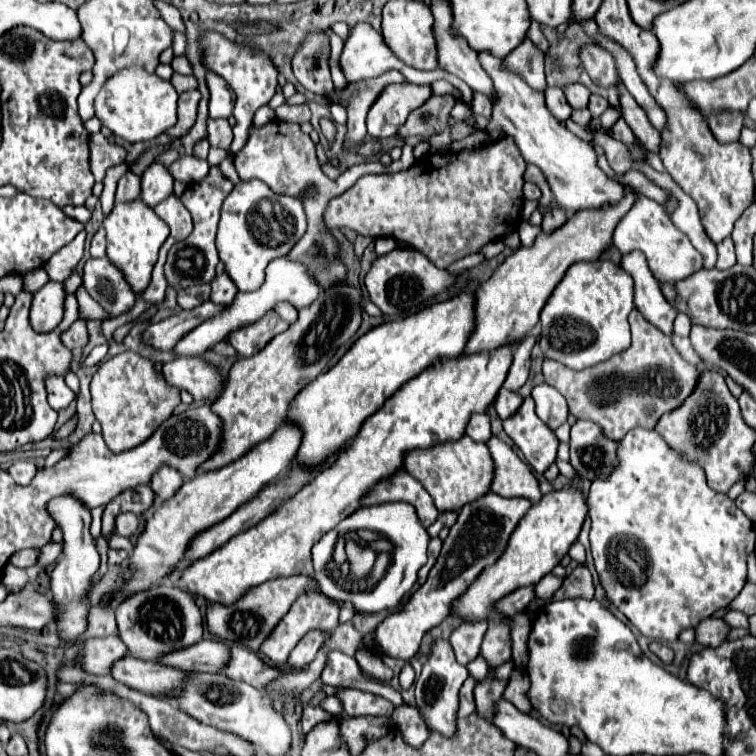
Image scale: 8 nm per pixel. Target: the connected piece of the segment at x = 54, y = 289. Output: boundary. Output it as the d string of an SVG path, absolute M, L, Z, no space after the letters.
M48 281L38 293L34 293L30 307L30 325L38 333L52 331L64 315L64 289L62 283Z

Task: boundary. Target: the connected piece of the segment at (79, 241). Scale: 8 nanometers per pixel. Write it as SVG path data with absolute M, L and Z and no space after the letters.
M80 231L74 241L70 241L70 245L64 245L58 253L54 253L54 257L50 257L50 261L44 265L50 279L66 281L76 271L78 263L84 257L84 239L86 231Z

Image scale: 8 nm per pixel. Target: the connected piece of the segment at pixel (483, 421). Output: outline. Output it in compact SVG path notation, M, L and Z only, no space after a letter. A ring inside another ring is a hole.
M480 413L480 415L472 415L468 427L466 427L466 435L472 439L472 441L482 441L486 443L492 433L490 433L490 419L486 413Z

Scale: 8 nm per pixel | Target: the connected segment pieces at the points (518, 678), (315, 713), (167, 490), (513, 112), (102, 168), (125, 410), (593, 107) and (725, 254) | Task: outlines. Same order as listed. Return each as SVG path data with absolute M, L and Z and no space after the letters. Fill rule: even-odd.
M514 669L514 673L510 675L510 681L508 681L508 687L504 691L504 699L510 701L510 703L514 703L520 711L530 713L532 711L532 705L530 705L530 699L526 697L526 691L528 691L526 671Z
M304 709L304 713L302 713L302 729L304 729L304 733L308 733L316 723L326 721L330 717L332 715L326 713L324 709Z
M164 465L162 469L158 469L158 473L154 473L150 487L158 495L158 499L164 501L176 493L176 489L182 485L182 481L184 481L184 477L178 473L178 469L170 469Z
M482 51L478 59L480 65L490 73L496 91L494 113L486 131L502 127L506 135L514 137L522 157L542 169L556 201L568 215L574 215L584 209L600 209L602 205L616 205L616 201L622 201L624 185L610 179L598 167L598 155L592 143L586 143L576 137L546 109L544 93L530 89L518 75L502 69L502 59L492 57L486 51Z
M102 133L90 135L90 165L92 175L100 183L104 179L104 173L108 167L122 163L126 157L126 151L120 145L108 143L108 139Z
M126 351L104 361L92 377L90 393L95 418L102 425L102 437L106 447L114 453L122 453L144 443L180 403L180 391L174 389L174 385L166 385L162 373L154 369L154 363L134 351Z
M590 95L588 109L590 109L592 117L600 117L608 107L610 107L610 103L608 103L604 97L600 97L600 95Z
M726 237L726 239L718 245L718 263L716 263L716 267L718 267L718 269L730 269L734 263L736 263L734 243L732 243L730 237Z

